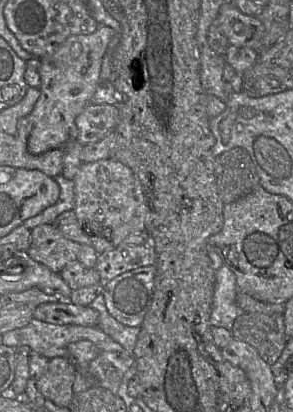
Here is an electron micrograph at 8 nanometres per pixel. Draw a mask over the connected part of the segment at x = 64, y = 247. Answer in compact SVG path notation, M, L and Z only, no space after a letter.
M40 224L30 229L30 241L26 252L34 261L60 273L69 262L76 259L79 245L62 235L53 224Z

